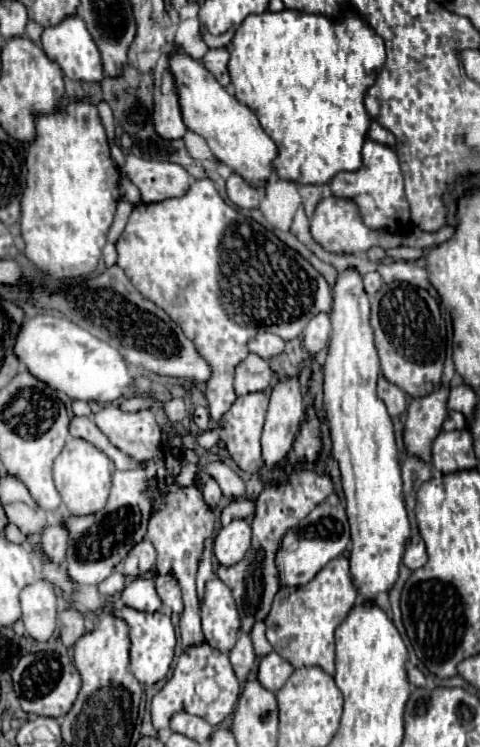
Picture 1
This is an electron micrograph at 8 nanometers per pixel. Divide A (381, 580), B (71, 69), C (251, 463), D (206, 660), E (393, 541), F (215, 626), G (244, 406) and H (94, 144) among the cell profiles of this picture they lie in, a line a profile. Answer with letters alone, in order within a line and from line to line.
A E
B
C G
D
F
H

